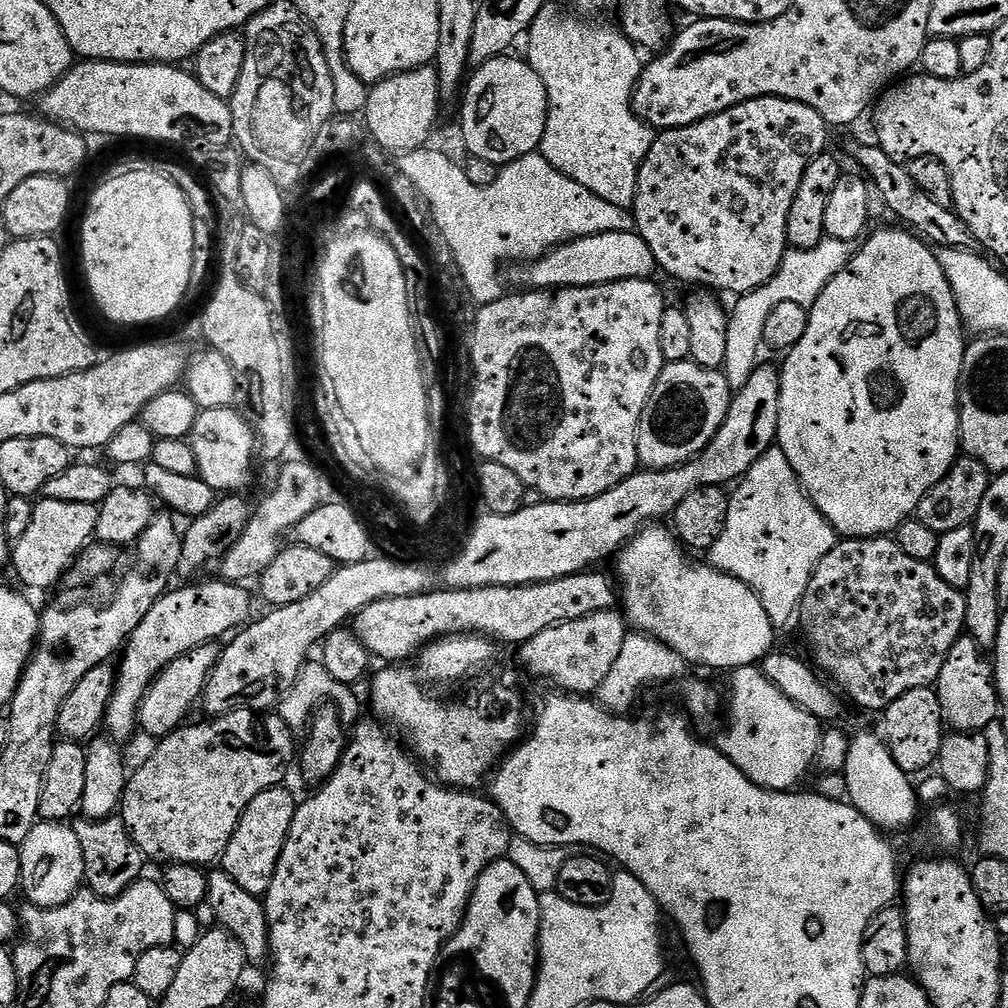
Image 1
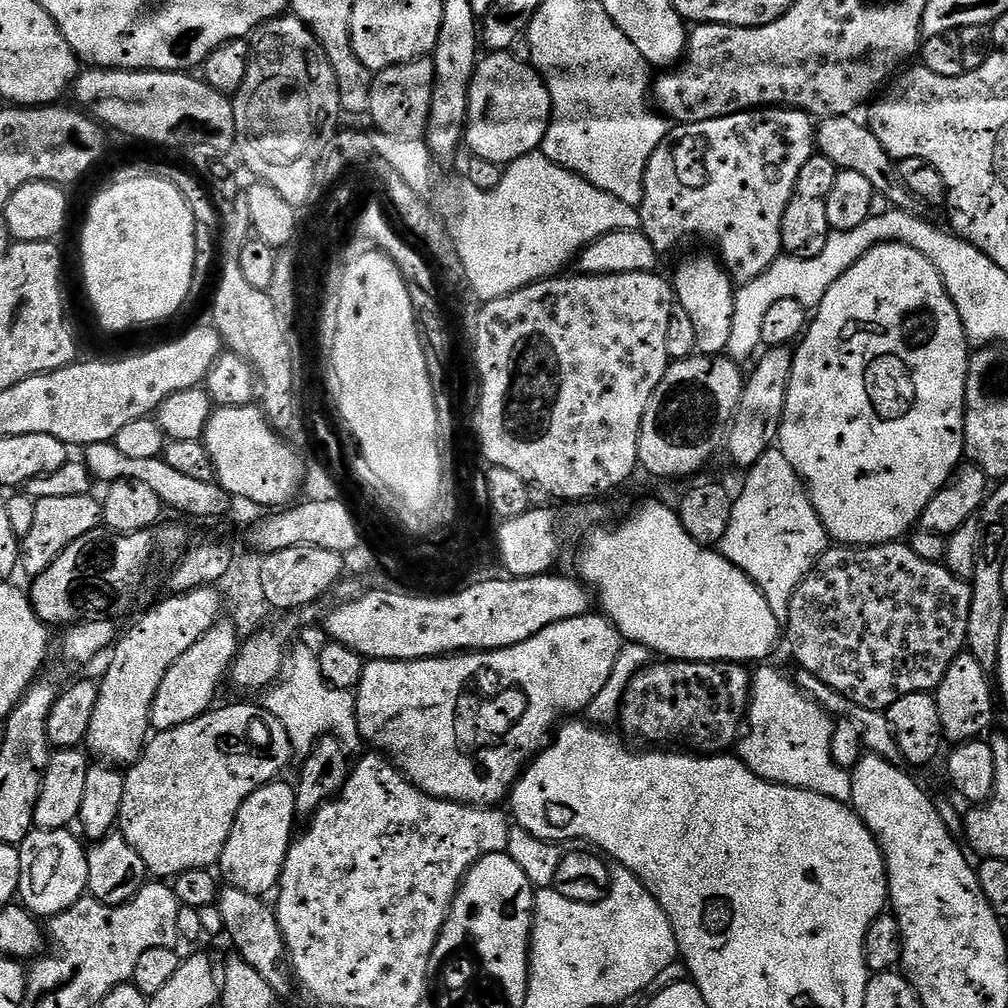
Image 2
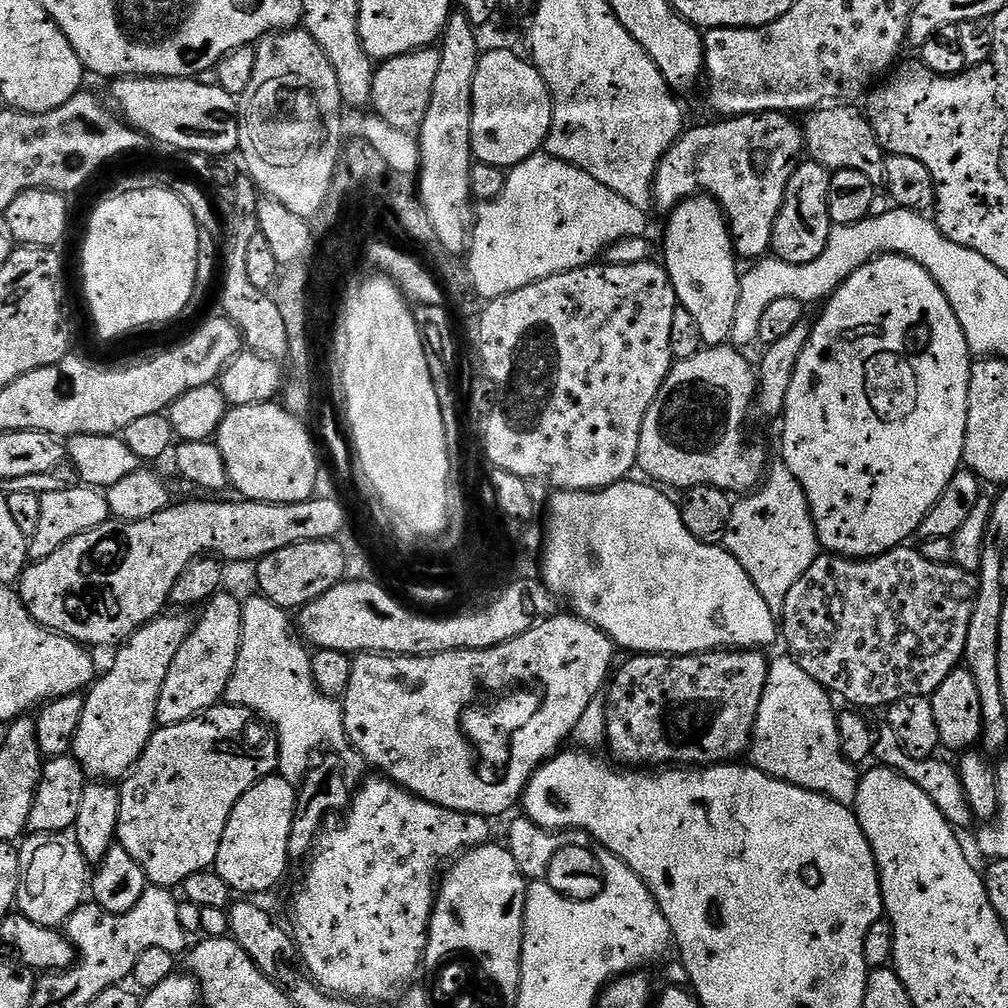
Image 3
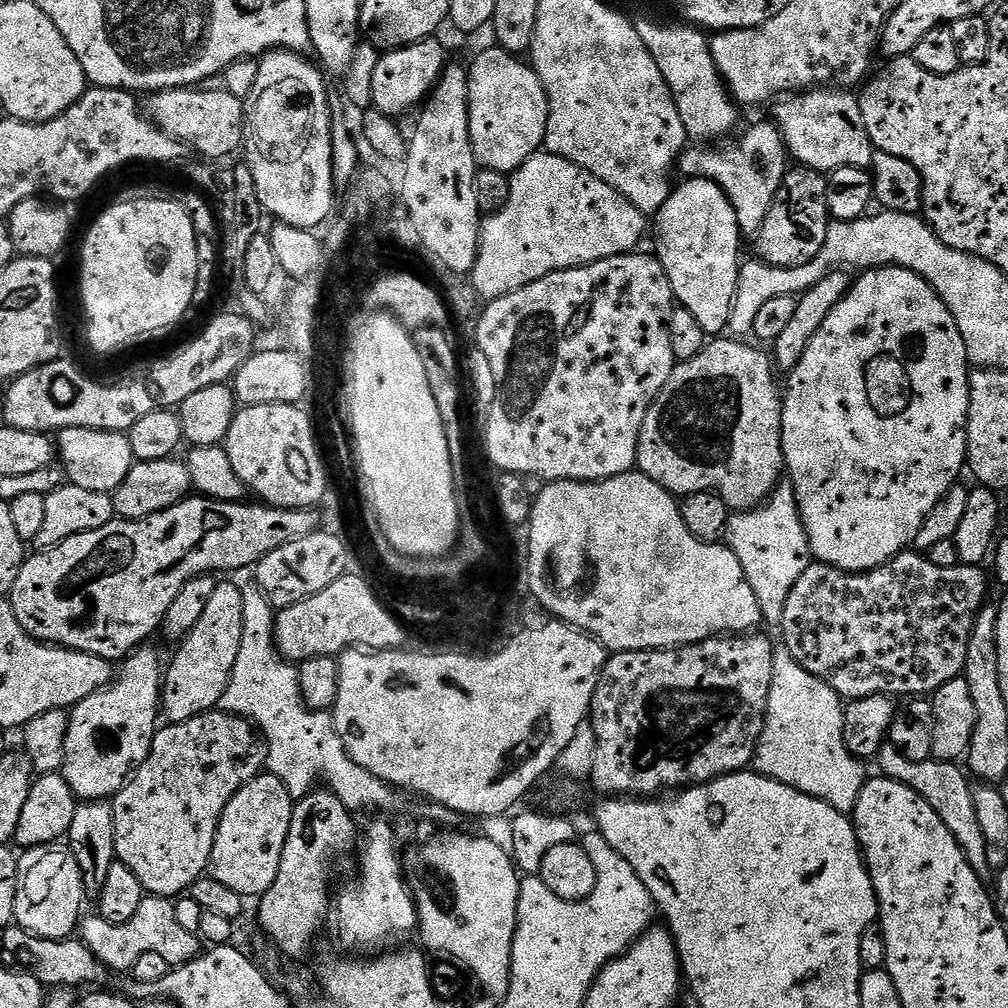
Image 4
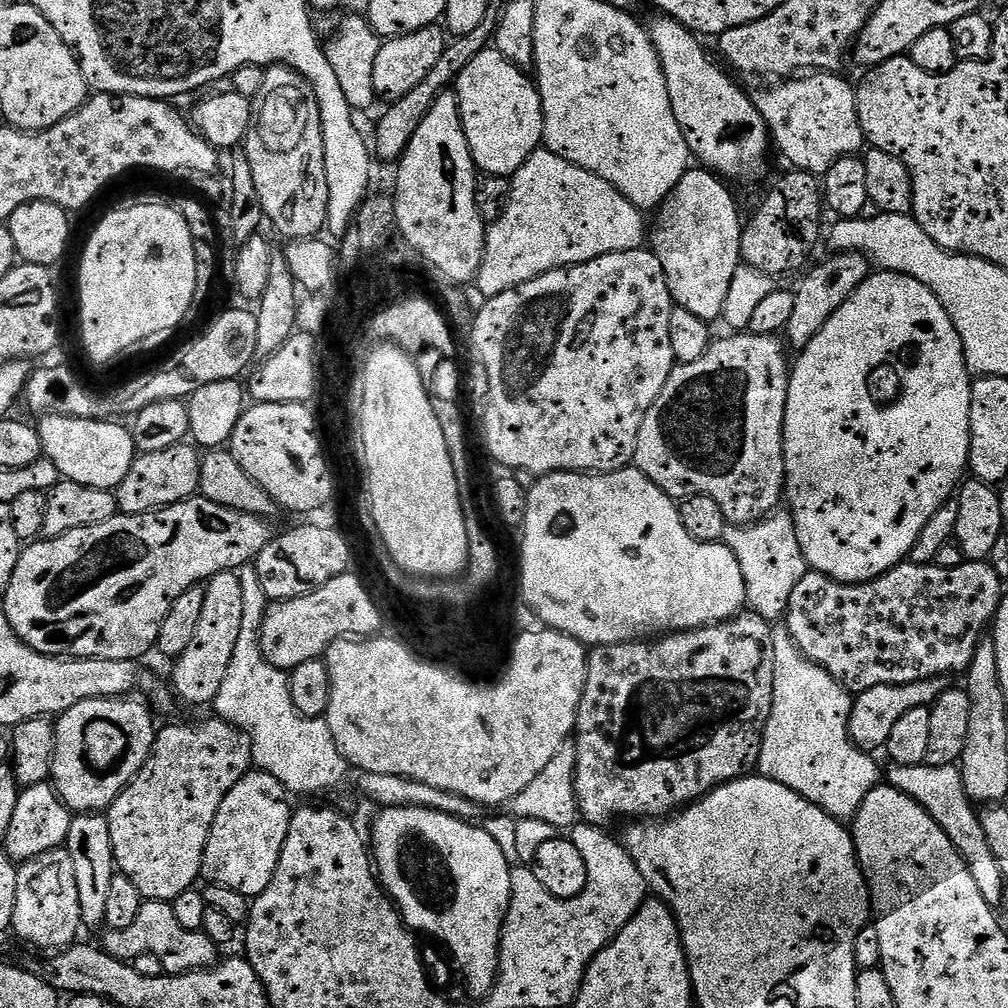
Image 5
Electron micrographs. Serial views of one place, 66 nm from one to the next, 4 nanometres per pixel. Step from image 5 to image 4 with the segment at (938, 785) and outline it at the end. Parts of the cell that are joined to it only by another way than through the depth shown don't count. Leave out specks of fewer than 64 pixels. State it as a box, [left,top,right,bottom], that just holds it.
[878,742,990,874]

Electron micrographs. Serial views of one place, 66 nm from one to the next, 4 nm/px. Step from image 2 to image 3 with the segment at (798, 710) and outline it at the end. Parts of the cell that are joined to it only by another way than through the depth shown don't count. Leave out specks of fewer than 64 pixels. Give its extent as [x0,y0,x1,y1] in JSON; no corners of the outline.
[750,654,858,805]

